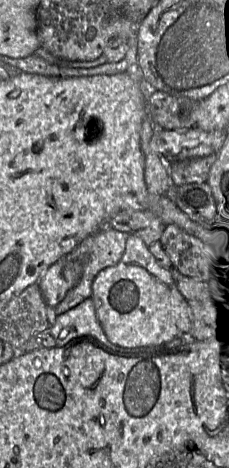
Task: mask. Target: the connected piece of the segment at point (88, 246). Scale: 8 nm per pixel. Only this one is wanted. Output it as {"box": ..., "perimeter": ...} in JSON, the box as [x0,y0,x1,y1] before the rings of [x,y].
{"box":[54,226,129,315],"perimeter":[[[104,226],[85,238],[62,258],[83,261],[85,267],[79,282],[54,307],[57,315],[65,313],[92,296],[92,285],[96,275],[101,270],[119,263],[129,235],[126,232]]]}

